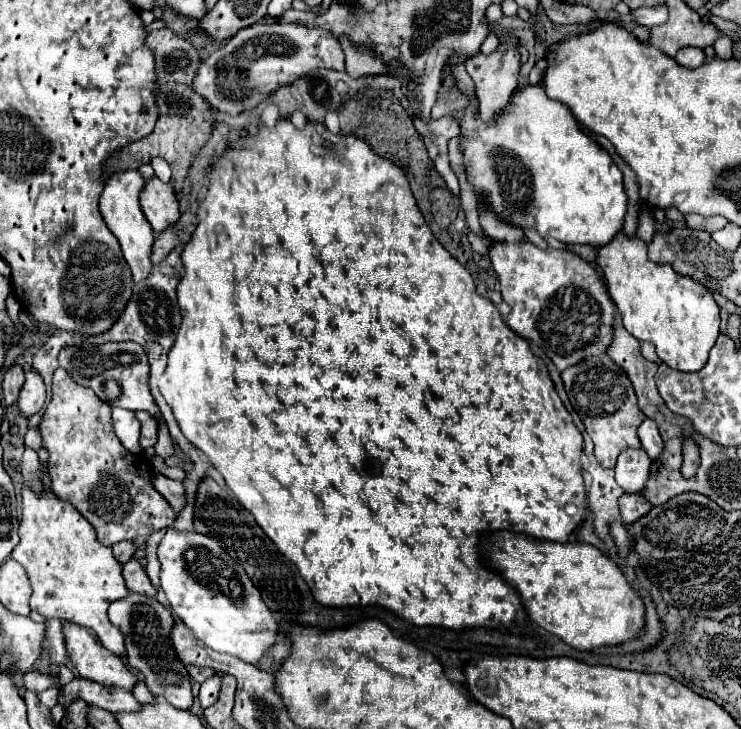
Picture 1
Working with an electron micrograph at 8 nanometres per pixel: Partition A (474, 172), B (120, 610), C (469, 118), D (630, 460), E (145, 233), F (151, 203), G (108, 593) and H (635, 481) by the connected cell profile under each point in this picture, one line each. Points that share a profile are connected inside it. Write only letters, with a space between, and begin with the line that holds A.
A C
B
D H
E
F
G

